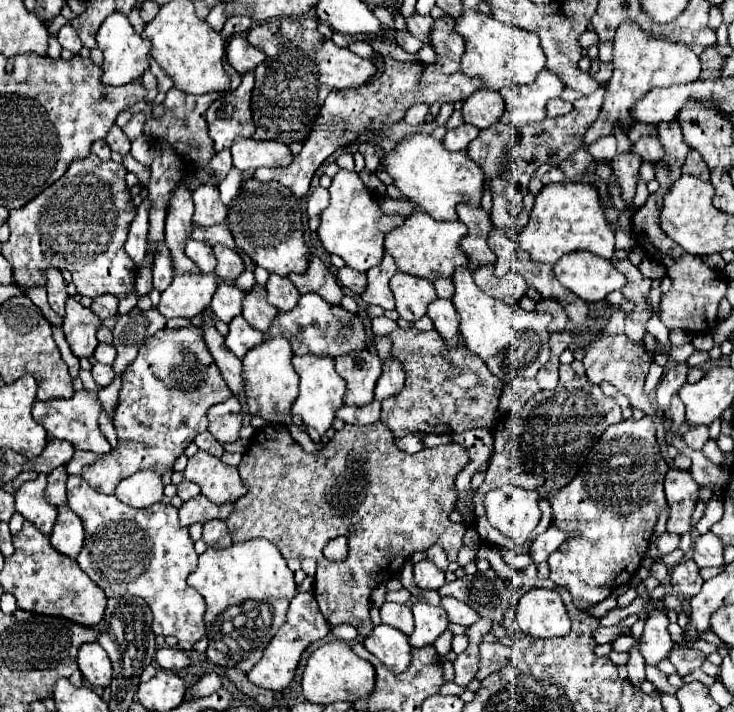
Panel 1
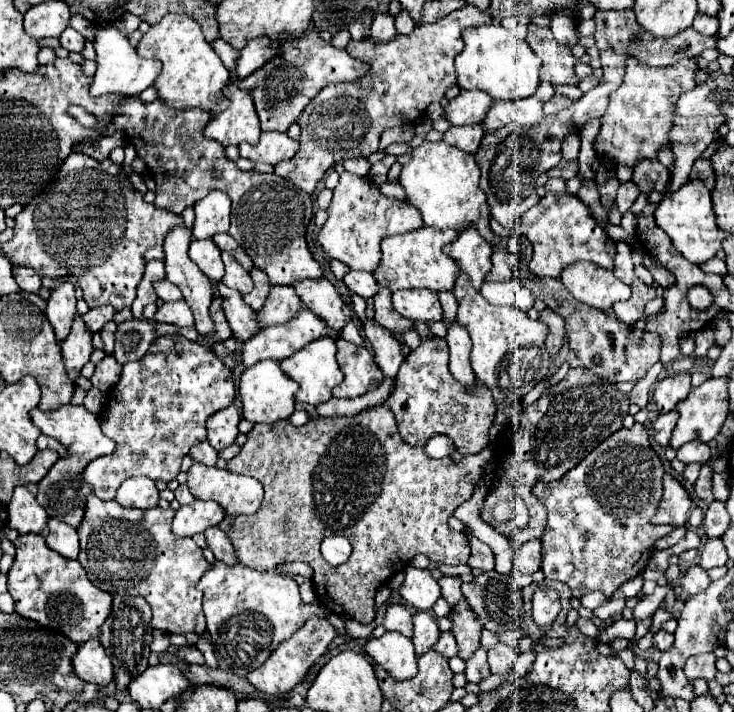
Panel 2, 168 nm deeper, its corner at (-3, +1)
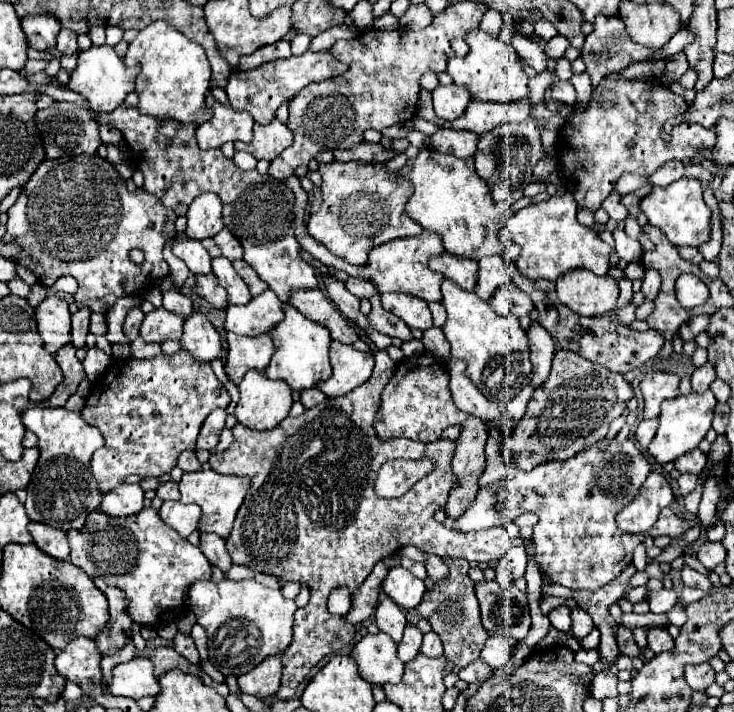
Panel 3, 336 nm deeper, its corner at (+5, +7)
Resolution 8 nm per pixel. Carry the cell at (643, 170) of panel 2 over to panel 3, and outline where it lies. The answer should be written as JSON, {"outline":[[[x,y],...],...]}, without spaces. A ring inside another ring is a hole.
{"outline":[[[647,184],[647,186],[643,186],[643,188],[635,190],[635,192],[629,192],[629,194],[625,194],[625,196],[621,198],[621,202],[625,204],[625,208],[629,210],[629,214],[631,214],[633,218],[637,218],[637,214],[641,212],[641,210],[639,210],[639,202],[641,202],[651,190],[653,190],[653,184]]]}

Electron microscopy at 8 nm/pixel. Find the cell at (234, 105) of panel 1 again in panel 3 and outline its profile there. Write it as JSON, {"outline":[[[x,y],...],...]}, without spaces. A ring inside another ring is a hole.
{"outline":[[[223,104],[213,106],[213,118],[197,126],[197,142],[203,150],[219,148],[225,142],[249,142],[253,138],[253,116]]]}

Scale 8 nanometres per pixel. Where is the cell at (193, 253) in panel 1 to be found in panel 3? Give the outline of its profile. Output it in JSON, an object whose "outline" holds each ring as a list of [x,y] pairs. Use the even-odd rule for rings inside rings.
{"outline":[[[199,240],[175,242],[173,254],[175,254],[177,258],[181,258],[193,274],[209,274],[209,272],[211,272],[211,256],[209,256],[209,252],[201,246]]]}

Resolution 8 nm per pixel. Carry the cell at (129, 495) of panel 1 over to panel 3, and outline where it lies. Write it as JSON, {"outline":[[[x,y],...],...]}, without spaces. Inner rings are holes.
{"outline":[[[121,484],[103,496],[101,510],[111,516],[137,514],[143,508],[143,490],[139,484]]]}

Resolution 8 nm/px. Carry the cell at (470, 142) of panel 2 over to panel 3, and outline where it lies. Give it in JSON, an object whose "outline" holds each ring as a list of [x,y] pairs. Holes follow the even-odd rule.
{"outline":[[[445,126],[431,136],[431,148],[455,154],[457,158],[469,158],[477,150],[477,140],[479,136],[469,130],[453,130],[451,126]]]}

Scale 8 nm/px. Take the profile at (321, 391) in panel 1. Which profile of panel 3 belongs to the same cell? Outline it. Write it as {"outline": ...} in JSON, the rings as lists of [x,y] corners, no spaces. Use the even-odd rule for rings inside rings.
{"outline":[[[287,304],[283,308],[285,308],[285,318],[279,322],[277,328],[271,330],[277,350],[275,350],[269,366],[265,368],[265,374],[271,380],[285,380],[291,386],[291,390],[295,390],[295,392],[303,392],[303,390],[315,388],[315,384],[319,380],[327,380],[331,376],[331,364],[329,364],[331,336],[325,326],[311,322],[291,304]]]}

